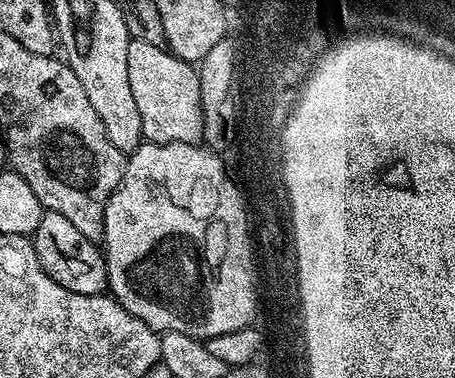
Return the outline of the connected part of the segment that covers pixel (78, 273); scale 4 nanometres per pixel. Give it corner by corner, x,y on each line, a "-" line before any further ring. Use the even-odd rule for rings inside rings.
46,211
31,237
36,257
48,276
72,293
102,295
108,289
104,255
98,245
80,234
63,214

